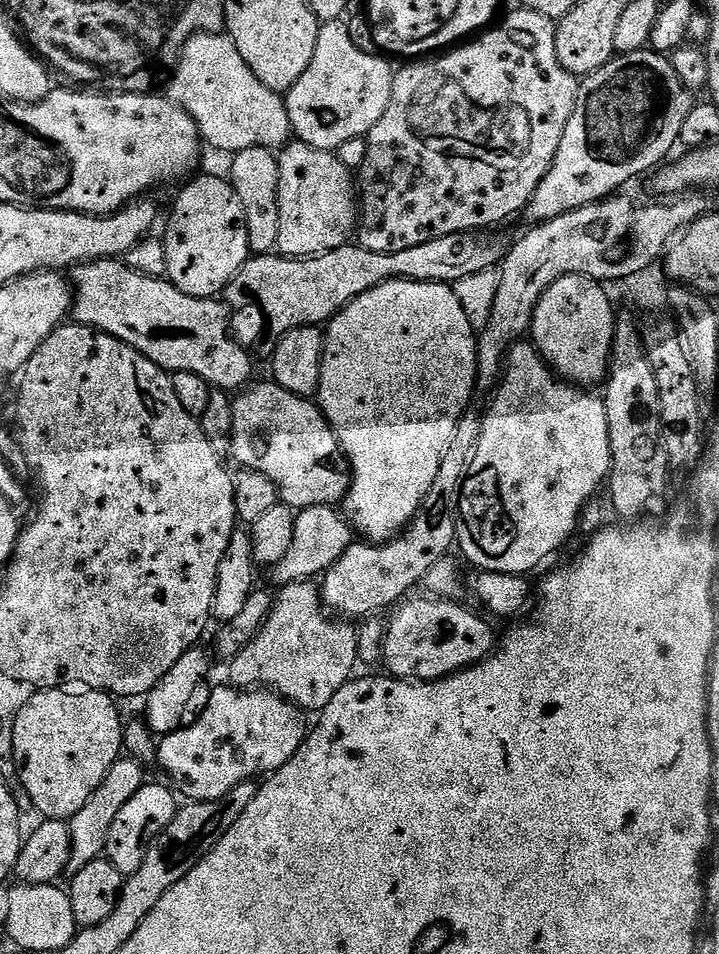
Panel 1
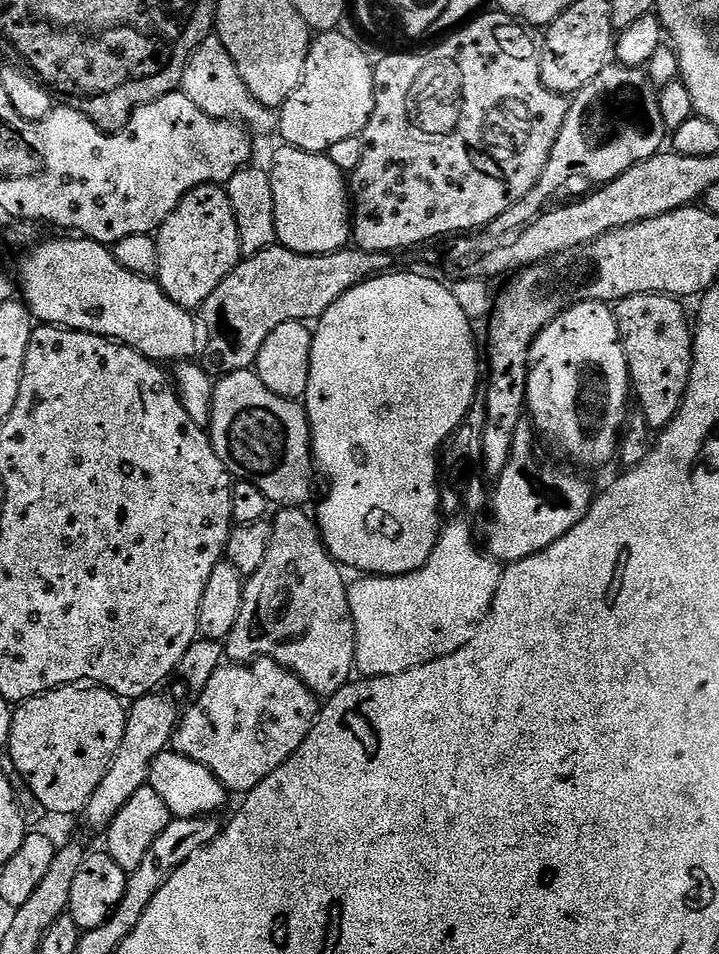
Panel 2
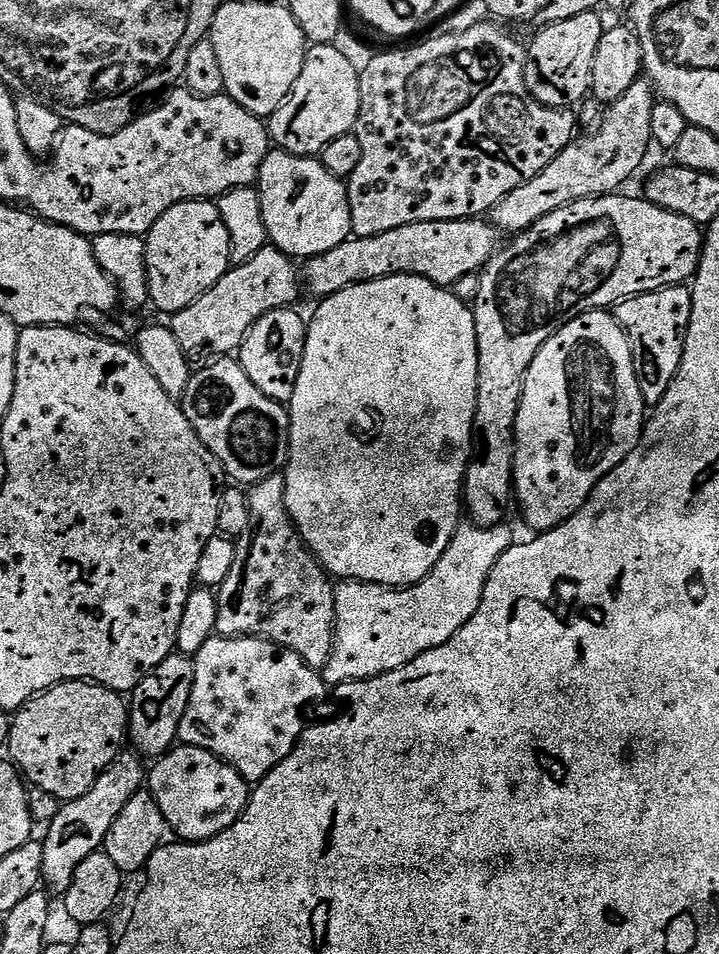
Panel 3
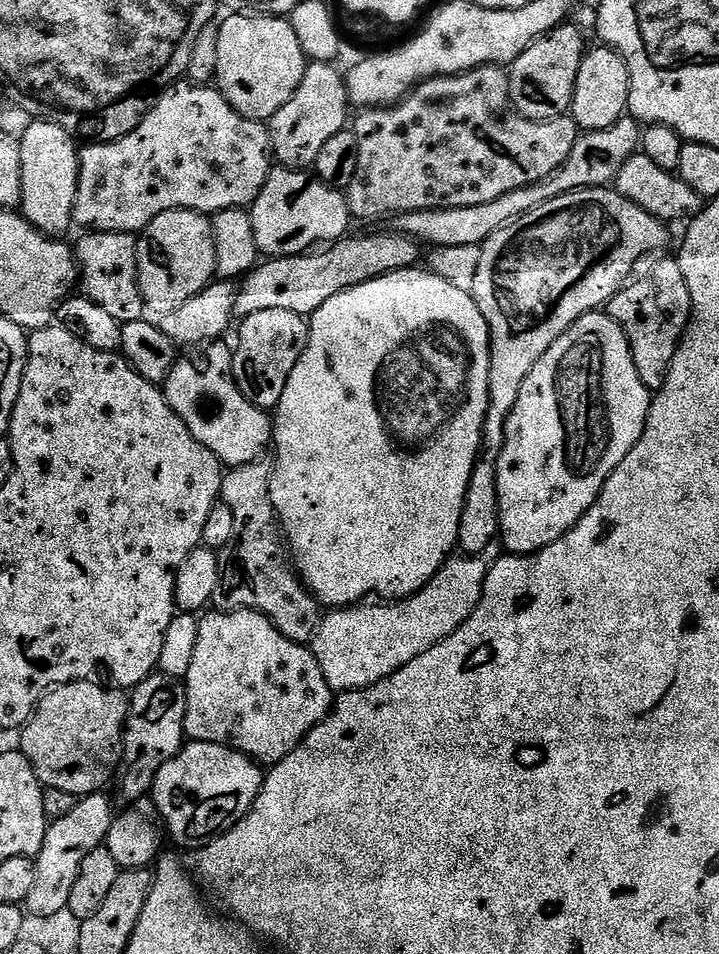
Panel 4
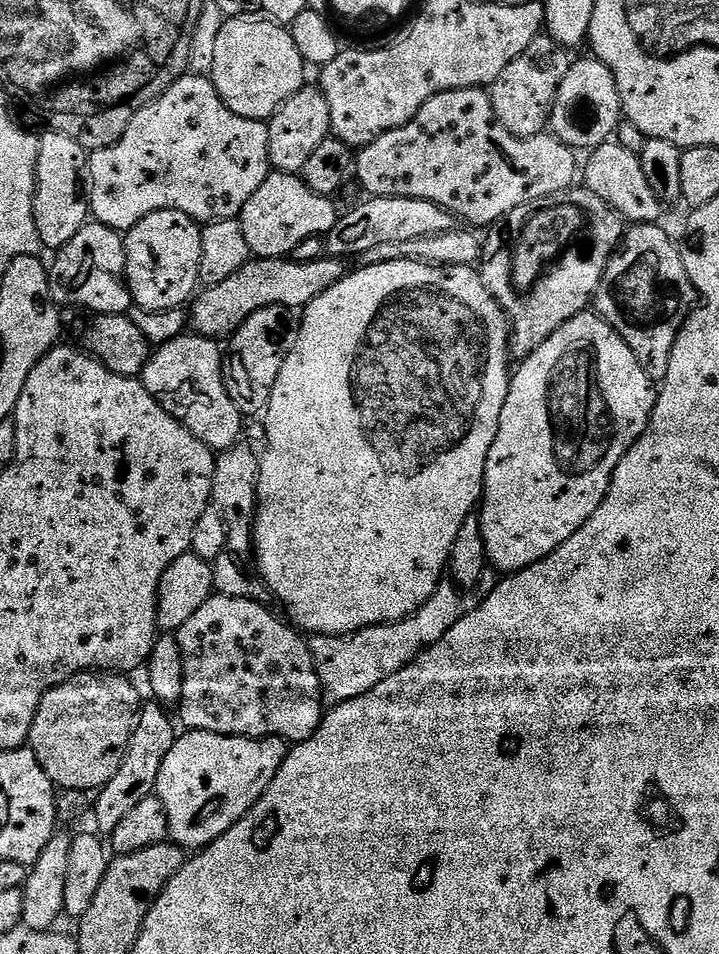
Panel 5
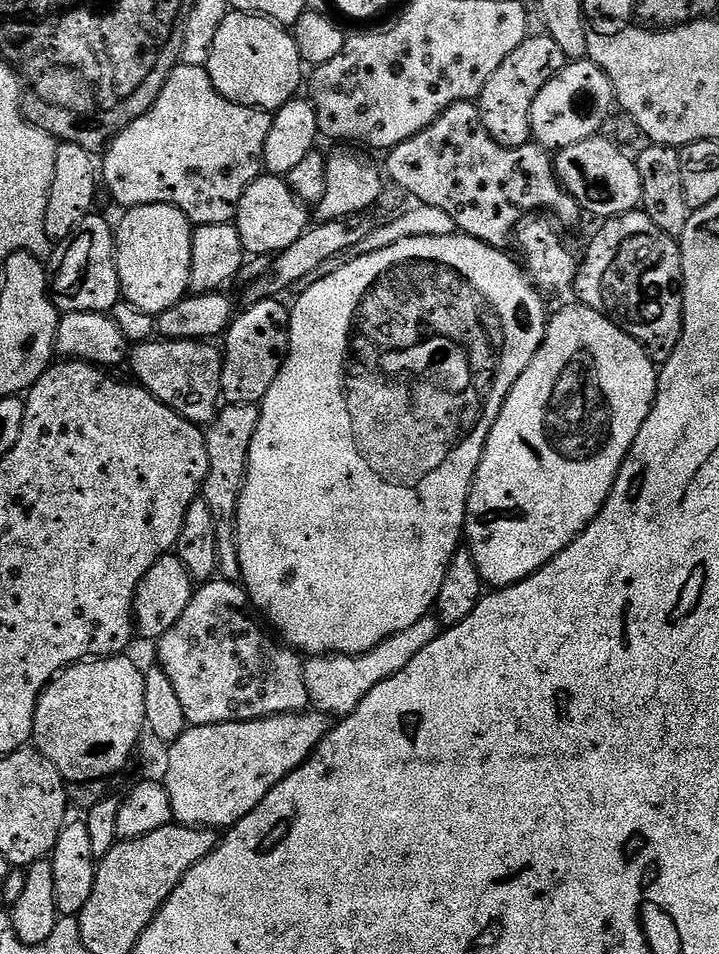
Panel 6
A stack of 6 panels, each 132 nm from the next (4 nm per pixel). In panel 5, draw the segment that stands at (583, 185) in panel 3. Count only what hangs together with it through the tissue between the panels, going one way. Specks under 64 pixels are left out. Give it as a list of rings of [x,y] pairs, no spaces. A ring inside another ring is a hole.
[[[374,196],[364,198],[357,208],[341,215],[326,237],[327,255],[332,258],[360,256],[375,248],[394,246],[414,238],[430,238],[434,234],[446,234],[457,227],[458,221],[445,208],[422,198],[398,198],[397,196]]]

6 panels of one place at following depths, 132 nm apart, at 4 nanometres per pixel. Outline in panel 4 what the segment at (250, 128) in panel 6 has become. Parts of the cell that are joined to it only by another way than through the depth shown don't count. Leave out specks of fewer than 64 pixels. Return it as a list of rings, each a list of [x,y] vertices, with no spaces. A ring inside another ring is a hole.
[[[177,82],[155,97],[148,115],[133,132],[120,140],[80,148],[80,181],[72,219],[84,230],[139,234],[166,210],[189,208],[215,214],[227,208],[247,209],[258,198],[273,167],[270,132],[261,121],[238,114],[215,87]]]

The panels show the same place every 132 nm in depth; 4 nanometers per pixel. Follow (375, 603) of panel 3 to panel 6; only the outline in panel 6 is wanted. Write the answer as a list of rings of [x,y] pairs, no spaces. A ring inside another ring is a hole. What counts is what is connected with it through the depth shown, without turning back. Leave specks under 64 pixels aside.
[[[429,614],[414,622],[414,626],[402,630],[402,634],[394,634],[386,638],[374,650],[363,652],[357,656],[337,656],[335,654],[312,654],[304,660],[304,677],[308,687],[308,703],[317,712],[323,712],[329,718],[348,716],[374,686],[386,682],[386,678],[394,678],[421,650],[426,650],[434,638],[438,638],[442,625],[435,615]]]

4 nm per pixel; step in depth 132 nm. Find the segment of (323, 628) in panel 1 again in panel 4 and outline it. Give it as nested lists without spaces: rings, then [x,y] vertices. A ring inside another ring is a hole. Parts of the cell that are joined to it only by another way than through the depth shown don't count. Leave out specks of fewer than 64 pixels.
[[[261,458],[243,464],[237,468],[228,468],[224,474],[224,481],[220,487],[220,500],[230,506],[230,514],[234,514],[234,540],[230,545],[232,552],[232,569],[221,571],[220,581],[212,595],[211,607],[221,612],[237,612],[249,608],[261,612],[279,632],[286,638],[296,640],[299,644],[307,645],[316,633],[316,628],[322,619],[322,605],[315,596],[309,592],[300,573],[294,567],[293,557],[286,543],[286,537],[276,519],[274,502],[270,498],[270,482],[272,481],[271,463]]]

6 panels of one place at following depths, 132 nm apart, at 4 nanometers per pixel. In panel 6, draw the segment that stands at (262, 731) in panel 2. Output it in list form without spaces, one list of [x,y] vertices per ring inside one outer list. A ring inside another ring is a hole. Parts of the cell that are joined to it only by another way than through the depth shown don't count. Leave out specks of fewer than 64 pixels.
[[[213,578],[201,583],[193,591],[190,606],[186,606],[182,618],[178,618],[178,622],[174,622],[174,626],[170,626],[170,630],[166,630],[166,634],[160,637],[158,641],[158,647],[160,647],[159,667],[164,669],[166,678],[170,678],[170,683],[174,685],[174,694],[178,694],[178,702],[182,702],[182,714],[185,721],[192,726],[198,724],[229,724],[230,722],[242,722],[243,720],[261,720],[267,716],[283,716],[285,712],[305,711],[309,707],[308,687],[304,677],[304,660],[301,653],[281,642],[271,631],[268,631],[269,633],[264,632],[265,625],[263,623],[260,625],[255,620],[257,617],[254,615],[254,609],[248,599],[248,593],[244,591],[239,583],[231,584],[228,580],[220,579]]]

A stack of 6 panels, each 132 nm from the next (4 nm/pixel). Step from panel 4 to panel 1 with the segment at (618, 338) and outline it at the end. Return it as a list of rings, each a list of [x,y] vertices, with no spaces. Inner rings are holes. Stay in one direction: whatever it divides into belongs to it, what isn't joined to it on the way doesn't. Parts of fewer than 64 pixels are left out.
[[[563,276],[558,278],[558,282],[550,285],[546,294],[542,294],[542,298],[534,310],[530,340],[536,351],[544,357],[544,361],[557,376],[577,386],[596,386],[592,384],[598,383],[597,385],[599,385],[608,375],[617,315],[617,309],[603,293],[601,281],[591,280],[585,276]]]

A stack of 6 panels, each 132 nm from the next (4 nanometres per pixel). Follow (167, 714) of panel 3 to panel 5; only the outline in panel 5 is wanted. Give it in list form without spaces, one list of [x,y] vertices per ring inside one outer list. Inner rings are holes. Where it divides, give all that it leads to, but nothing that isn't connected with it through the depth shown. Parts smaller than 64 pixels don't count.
[[[148,702],[141,707],[118,774],[114,774],[114,778],[110,778],[110,782],[106,782],[106,786],[96,792],[94,817],[101,833],[111,834],[118,822],[126,818],[129,810],[134,810],[142,798],[155,793],[158,770],[162,770],[162,762],[166,762],[166,754],[170,754],[170,746],[174,746],[178,735],[174,720],[172,725],[171,718],[164,712],[167,712],[165,705],[159,702]]]

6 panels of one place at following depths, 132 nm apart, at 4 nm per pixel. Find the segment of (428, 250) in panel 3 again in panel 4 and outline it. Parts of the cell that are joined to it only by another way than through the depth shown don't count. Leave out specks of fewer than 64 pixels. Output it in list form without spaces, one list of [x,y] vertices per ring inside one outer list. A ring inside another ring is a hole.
[[[389,230],[389,232],[376,232],[373,236],[351,236],[341,238],[323,250],[312,250],[298,256],[274,256],[257,263],[256,267],[243,277],[239,285],[236,293],[236,316],[243,318],[250,314],[258,314],[258,310],[290,310],[294,314],[308,318],[323,304],[330,302],[334,294],[342,294],[342,290],[362,286],[362,282],[382,278],[403,268],[414,268],[421,263],[421,245],[402,232]]]

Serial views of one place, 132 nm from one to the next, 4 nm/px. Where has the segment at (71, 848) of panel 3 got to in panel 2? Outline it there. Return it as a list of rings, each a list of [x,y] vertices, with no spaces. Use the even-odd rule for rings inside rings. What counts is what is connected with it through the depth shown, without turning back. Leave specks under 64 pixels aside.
[[[149,694],[131,701],[127,709],[128,717],[126,718],[126,730],[122,734],[122,746],[118,746],[102,782],[98,782],[98,790],[94,790],[94,794],[88,800],[88,805],[84,807],[82,813],[82,819],[90,827],[100,828],[100,830],[107,829],[109,822],[118,814],[118,810],[122,810],[122,806],[126,806],[126,802],[130,802],[130,798],[134,798],[134,794],[138,794],[138,790],[147,785],[152,760],[158,758],[158,754],[162,754],[171,745],[172,733],[178,727],[178,711],[176,712],[176,704],[170,697],[160,695]]]

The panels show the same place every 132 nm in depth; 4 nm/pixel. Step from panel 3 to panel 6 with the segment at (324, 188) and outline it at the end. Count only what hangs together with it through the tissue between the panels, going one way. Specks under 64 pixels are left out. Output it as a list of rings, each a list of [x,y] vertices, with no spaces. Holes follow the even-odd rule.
[[[261,175],[249,186],[246,194],[242,194],[240,204],[236,208],[234,223],[242,238],[245,253],[249,257],[272,258],[294,246],[294,242],[298,242],[298,238],[302,238],[310,227],[308,212],[309,209],[292,193],[287,179]]]

